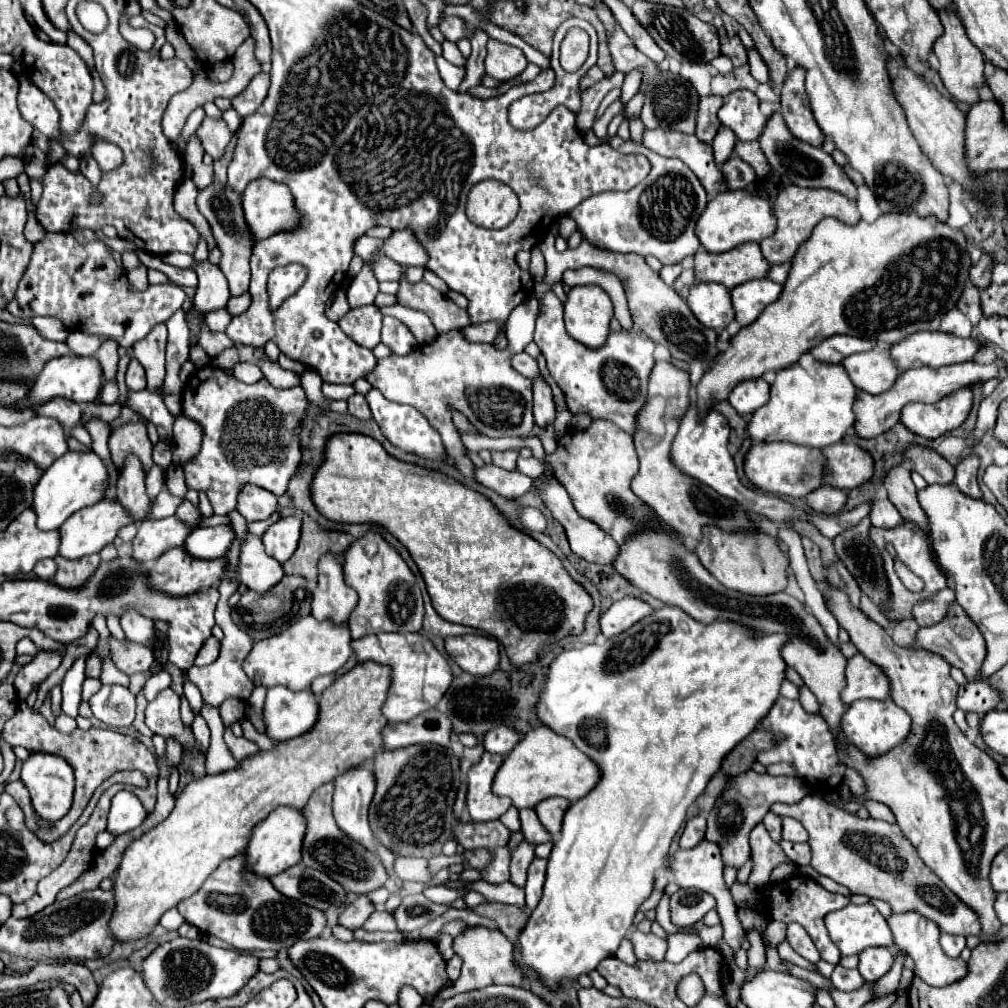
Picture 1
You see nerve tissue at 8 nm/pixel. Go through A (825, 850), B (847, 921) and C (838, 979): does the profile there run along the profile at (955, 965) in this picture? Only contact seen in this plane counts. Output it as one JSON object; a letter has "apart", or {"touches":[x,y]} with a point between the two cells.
{"A":{"touches":[922,916]},"B":{"touches":[891,931]},"C":"apart"}

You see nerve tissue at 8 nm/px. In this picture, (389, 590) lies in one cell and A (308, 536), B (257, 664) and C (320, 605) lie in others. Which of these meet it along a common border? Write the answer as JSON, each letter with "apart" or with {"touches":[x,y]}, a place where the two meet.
{"A":{"touches":[348,549]},"B":{"touches":[349,631]},"C":{"touches":[349,587]}}

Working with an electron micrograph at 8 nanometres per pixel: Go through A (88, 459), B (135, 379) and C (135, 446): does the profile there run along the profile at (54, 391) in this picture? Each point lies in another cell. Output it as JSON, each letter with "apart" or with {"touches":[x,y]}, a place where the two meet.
{"A":"apart","B":"apart","C":"apart"}

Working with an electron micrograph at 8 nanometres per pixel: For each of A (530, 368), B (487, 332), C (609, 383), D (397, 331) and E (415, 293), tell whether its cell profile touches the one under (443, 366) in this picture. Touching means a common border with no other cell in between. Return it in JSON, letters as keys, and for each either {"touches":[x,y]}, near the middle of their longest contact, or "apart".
{"A":{"touches":[516,369]},"B":{"touches":[473,341]},"C":{"touches":[534,328]},"D":{"touches":[406,354]},"E":{"touches":[448,331]}}

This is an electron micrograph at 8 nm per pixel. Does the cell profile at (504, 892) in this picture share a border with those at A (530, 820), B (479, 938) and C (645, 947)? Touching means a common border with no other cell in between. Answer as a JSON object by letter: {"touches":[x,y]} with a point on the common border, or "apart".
{"A":"apart","B":"apart","C":"apart"}

